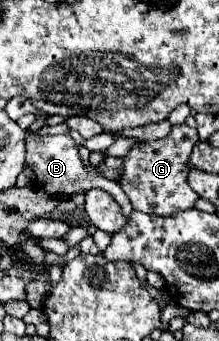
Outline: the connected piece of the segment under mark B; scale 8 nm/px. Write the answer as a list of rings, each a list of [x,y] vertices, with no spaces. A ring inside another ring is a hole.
[[[28,131],[28,139],[26,139],[26,165],[34,167],[36,173],[36,183],[50,195],[54,197],[62,197],[62,195],[74,195],[74,193],[86,193],[94,187],[104,189],[114,201],[118,201],[118,205],[122,207],[122,213],[126,217],[130,217],[132,213],[132,205],[130,199],[126,197],[126,193],[122,191],[122,187],[118,185],[118,181],[110,181],[106,177],[96,175],[94,171],[86,169],[80,161],[78,155],[78,145],[70,135],[46,135],[46,137],[36,137],[34,131]]]

